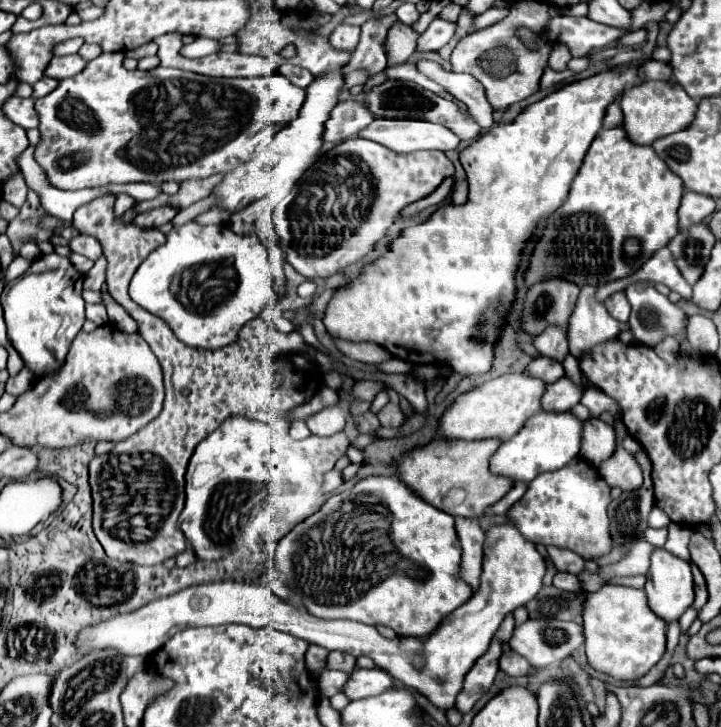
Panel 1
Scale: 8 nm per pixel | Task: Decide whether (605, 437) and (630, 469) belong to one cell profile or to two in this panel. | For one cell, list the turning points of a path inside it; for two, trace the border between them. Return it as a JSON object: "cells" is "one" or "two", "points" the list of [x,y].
{"cells":"two","points":[[598,468],[604,460],[608,460],[608,458],[612,457],[613,453],[615,452],[616,433],[614,430],[614,425]]}

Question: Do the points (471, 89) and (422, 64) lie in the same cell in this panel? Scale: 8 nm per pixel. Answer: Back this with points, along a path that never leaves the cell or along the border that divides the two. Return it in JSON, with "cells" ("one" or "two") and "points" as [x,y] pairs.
{"cells":"one","points":[[447,83]]}

